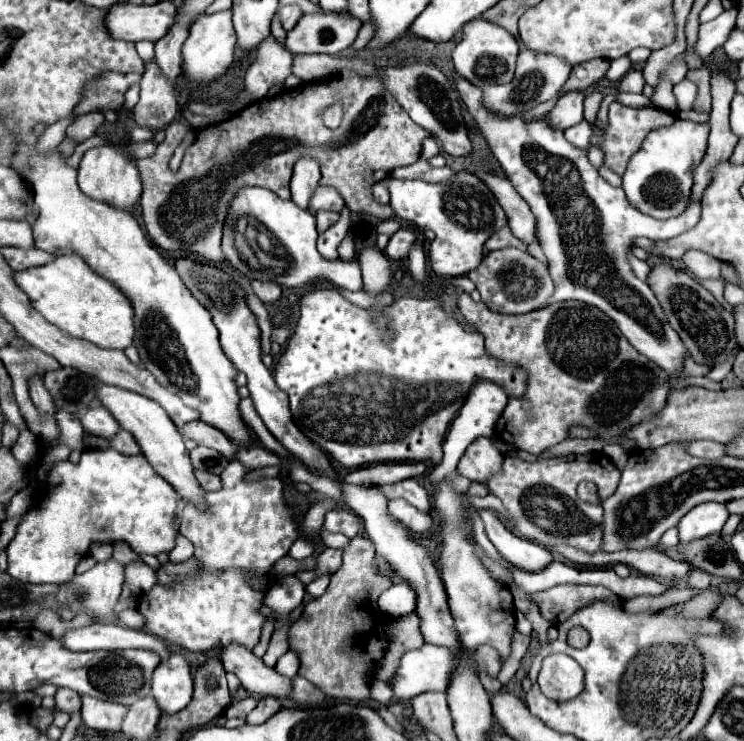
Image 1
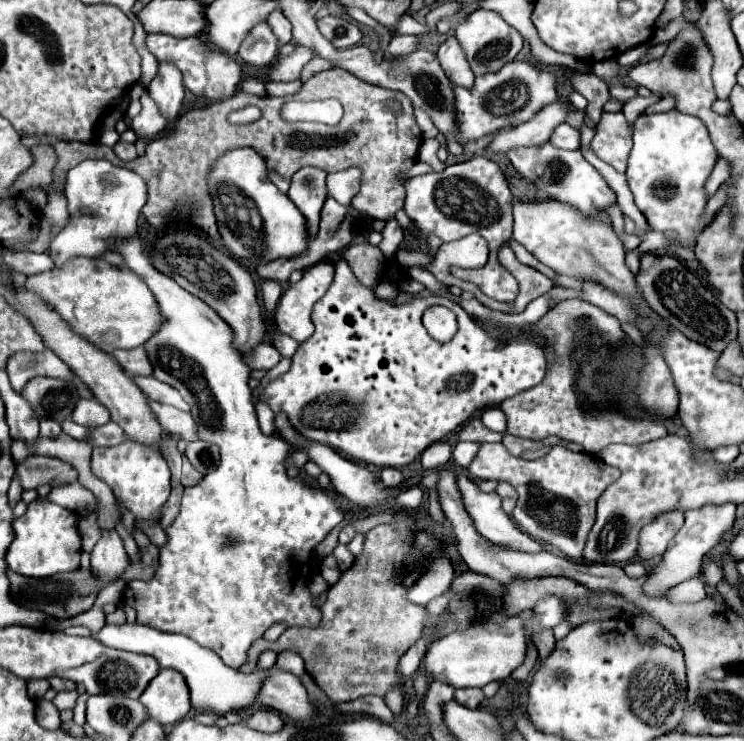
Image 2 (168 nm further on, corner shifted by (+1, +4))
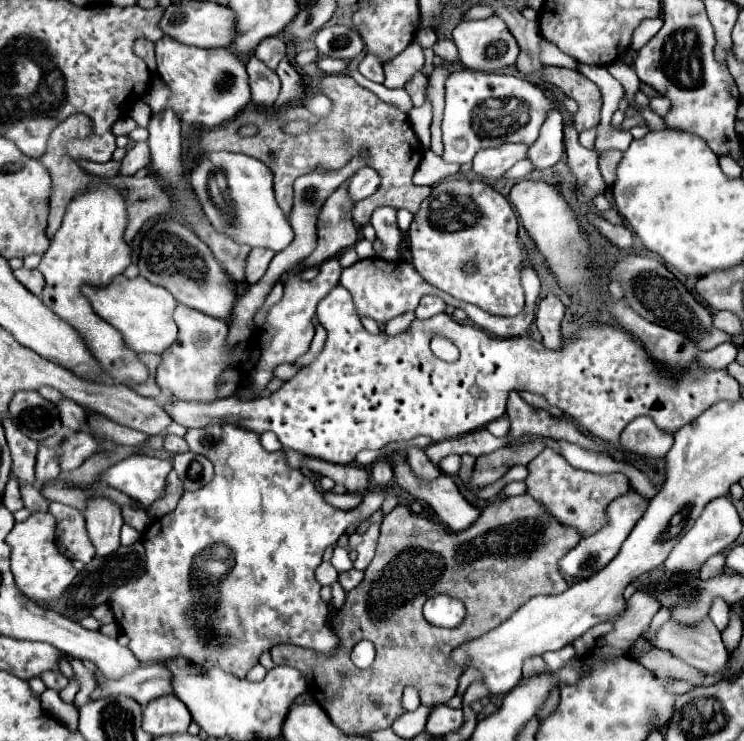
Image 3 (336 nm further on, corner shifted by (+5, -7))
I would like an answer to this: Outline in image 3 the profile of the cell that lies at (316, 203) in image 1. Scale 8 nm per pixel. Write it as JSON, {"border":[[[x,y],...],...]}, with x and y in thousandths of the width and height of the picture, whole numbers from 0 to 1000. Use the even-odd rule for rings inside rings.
{"border":[[[485,227],[480,229],[472,240],[469,240],[469,251],[466,251],[466,262],[472,270],[483,273],[493,265],[499,265],[509,251],[509,240],[507,232],[501,227]]]}

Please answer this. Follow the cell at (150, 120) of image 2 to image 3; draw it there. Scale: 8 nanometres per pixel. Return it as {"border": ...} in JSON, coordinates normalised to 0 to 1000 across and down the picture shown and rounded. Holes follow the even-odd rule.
{"border":[[[181,192],[181,194],[171,202],[171,208],[168,208],[165,219],[163,219],[163,235],[176,238],[176,235],[181,235],[187,227],[200,224],[200,219],[203,219],[203,208],[200,208],[198,192]]]}

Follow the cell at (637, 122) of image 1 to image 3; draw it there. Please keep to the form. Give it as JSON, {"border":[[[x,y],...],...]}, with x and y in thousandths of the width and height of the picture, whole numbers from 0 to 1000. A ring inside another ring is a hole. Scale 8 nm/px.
{"border":[[[813,202],[805,208],[805,232],[816,251],[824,251],[824,246],[829,240],[829,219],[835,216],[835,211],[837,211],[837,205],[832,205],[832,202]]]}

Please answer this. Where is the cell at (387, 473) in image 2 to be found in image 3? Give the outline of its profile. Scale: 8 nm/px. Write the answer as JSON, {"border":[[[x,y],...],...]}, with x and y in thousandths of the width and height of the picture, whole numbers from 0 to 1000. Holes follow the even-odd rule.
{"border":[[[509,621],[509,623],[501,626],[499,642],[501,642],[501,648],[504,648],[509,656],[523,656],[523,653],[528,650],[528,632],[526,632],[520,623]]]}

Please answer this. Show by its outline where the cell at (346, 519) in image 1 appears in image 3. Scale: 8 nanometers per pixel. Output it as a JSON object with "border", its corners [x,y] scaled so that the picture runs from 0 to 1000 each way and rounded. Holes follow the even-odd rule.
{"border":[[[450,737],[450,742],[448,742],[448,753],[445,753],[445,761],[453,767],[453,772],[472,769],[474,761],[472,761],[472,753],[469,753],[469,742],[466,742],[466,740],[458,740],[458,737]]]}

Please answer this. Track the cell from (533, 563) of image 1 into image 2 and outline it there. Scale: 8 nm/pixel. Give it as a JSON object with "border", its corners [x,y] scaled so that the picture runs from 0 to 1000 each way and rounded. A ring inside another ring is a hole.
{"border":[[[625,638],[614,641],[614,657],[617,657],[617,665],[620,665],[620,676],[622,676],[630,698],[633,698],[641,719],[647,719],[655,730],[660,730],[665,735],[679,735],[679,738],[687,738],[687,741],[708,744],[708,746],[722,746],[722,744],[730,741],[727,733],[716,730],[711,722],[706,722],[703,717],[698,717],[695,709],[690,706],[690,700],[676,692],[673,673],[668,671],[668,665],[649,665],[630,644],[625,644]]]}

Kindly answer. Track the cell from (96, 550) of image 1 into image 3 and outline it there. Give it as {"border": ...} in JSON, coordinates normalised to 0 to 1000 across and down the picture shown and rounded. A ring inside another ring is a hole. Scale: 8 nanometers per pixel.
{"border":[[[66,677],[66,691],[77,702],[77,715],[74,715],[77,734],[82,726],[85,740],[98,756],[109,756],[112,761],[120,761],[120,756],[125,756],[128,740],[117,723],[112,694],[103,686],[93,686],[82,677]]]}

